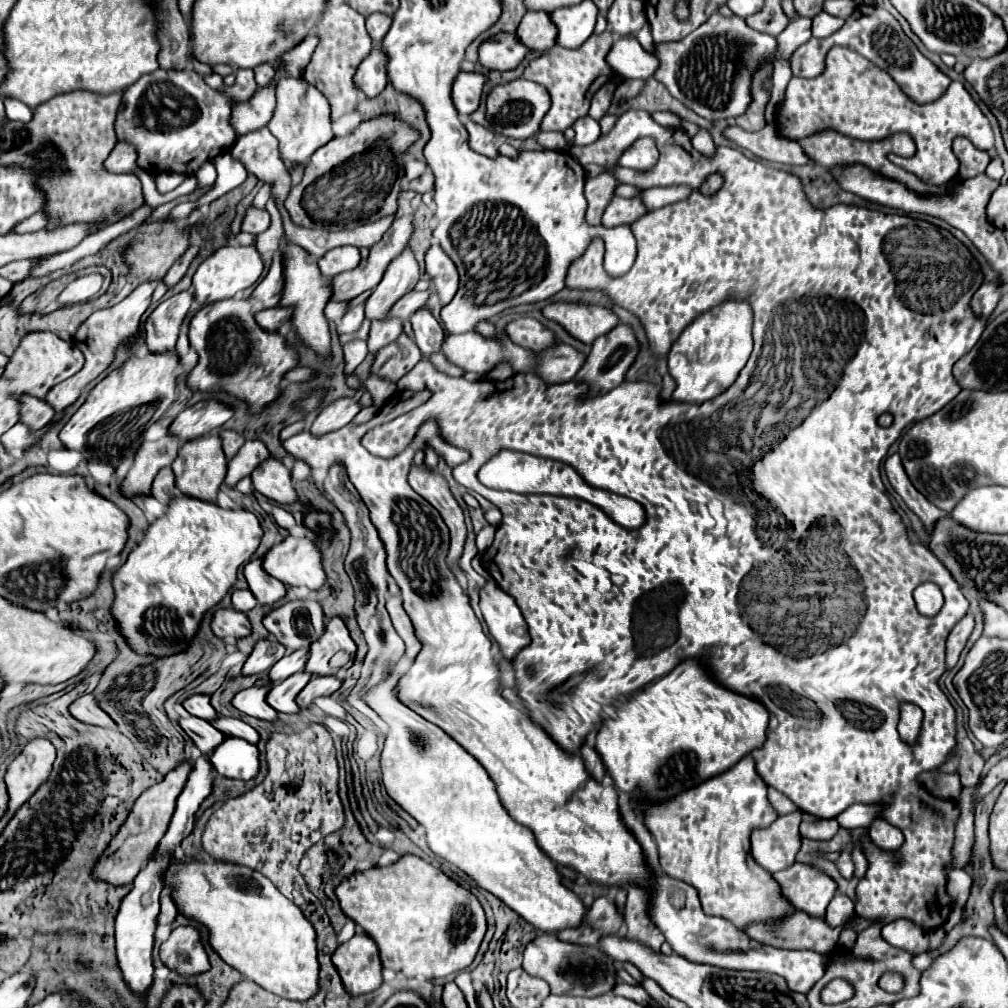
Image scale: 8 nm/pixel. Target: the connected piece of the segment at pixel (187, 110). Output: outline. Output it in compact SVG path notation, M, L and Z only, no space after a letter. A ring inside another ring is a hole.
M158 68L156 72L144 74L124 92L116 118L118 140L136 144L138 166L146 172L196 174L202 164L232 148L238 138L230 124L232 108L236 102L248 102L256 88L252 70L238 70L238 82L224 86L220 92L210 88L194 70L170 72Z

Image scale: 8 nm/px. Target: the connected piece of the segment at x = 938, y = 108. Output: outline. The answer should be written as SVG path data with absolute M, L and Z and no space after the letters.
M834 46L828 52L826 68L820 76L790 80L786 96L776 110L776 128L778 134L788 140L804 140L820 130L834 130L866 142L882 140L882 136L894 132L910 132L918 146L916 156L900 158L888 154L888 160L935 186L958 176L958 158L952 152L952 140L956 136L968 138L978 150L990 150L994 146L992 126L962 82L952 82L936 102L916 104L888 72L844 46Z

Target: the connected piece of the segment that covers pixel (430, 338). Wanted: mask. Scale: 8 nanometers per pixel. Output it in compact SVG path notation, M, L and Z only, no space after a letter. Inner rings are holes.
M420 308L410 316L410 324L414 330L414 342L422 354L434 354L440 350L444 340L444 330L440 328L438 320L430 314L428 308Z

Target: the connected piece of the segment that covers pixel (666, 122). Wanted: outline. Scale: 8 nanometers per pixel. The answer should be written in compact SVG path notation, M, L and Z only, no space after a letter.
M654 112L652 118L656 118L664 128L680 128L680 118L674 112Z

